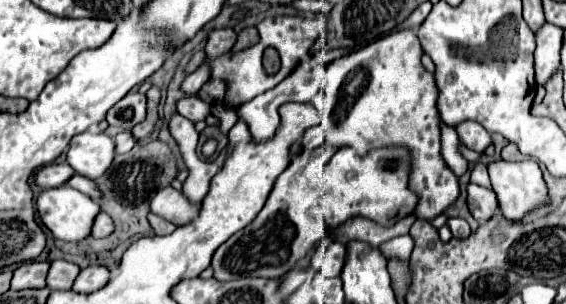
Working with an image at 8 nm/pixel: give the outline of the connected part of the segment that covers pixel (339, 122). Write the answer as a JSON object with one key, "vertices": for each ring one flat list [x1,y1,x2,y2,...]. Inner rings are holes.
{"vertices":[[414,30,392,32,376,42,354,50,338,60,332,60,326,66,326,86,318,96,318,104,334,104,334,108,322,108,322,130,328,146,352,146,360,156,370,152,372,148,384,148,390,144,404,144,412,152,412,174,410,188,420,196,414,214,424,220,432,220,444,212,458,198,458,178,450,172,448,164,442,160,440,144,438,144,438,120,440,114,436,110,438,88,434,88,434,78,420,64,422,48]]}

